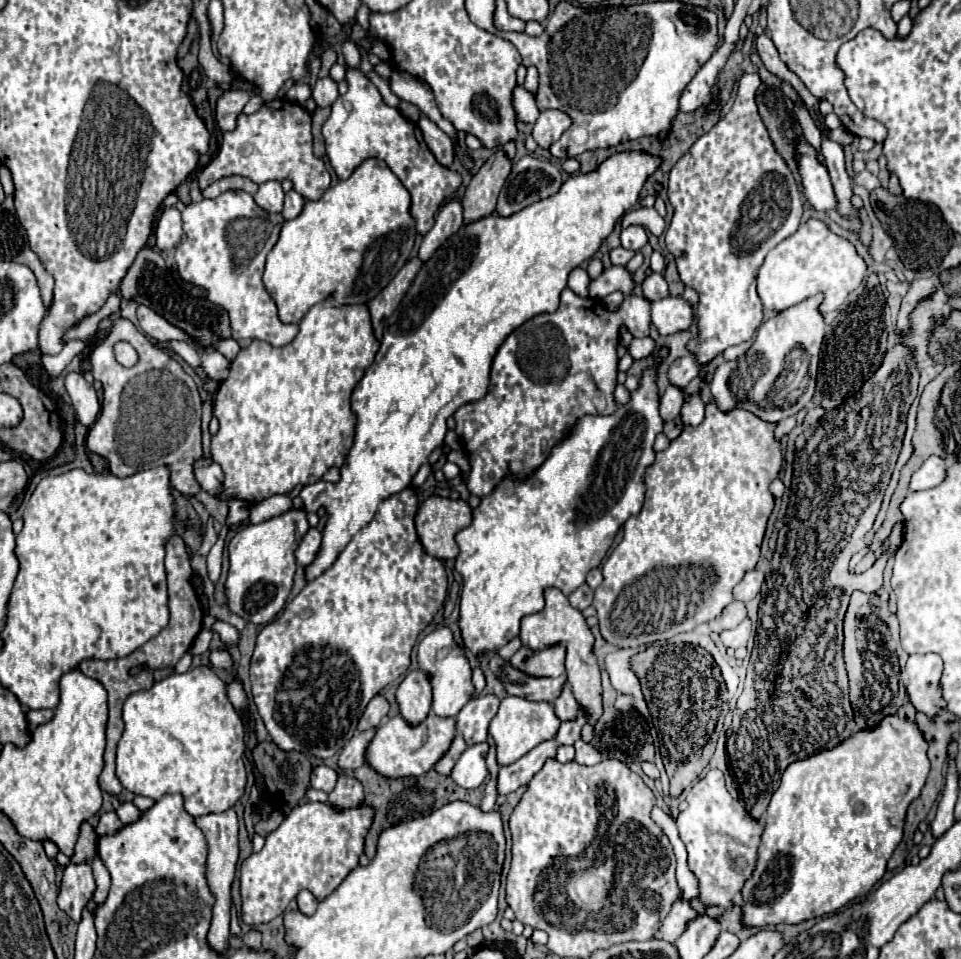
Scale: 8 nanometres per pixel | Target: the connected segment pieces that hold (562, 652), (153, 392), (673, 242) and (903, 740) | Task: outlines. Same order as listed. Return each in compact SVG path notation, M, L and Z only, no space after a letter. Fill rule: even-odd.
M554 644L544 650L532 650L528 646L522 646L508 660L508 664L512 668L518 668L520 672L526 672L526 676L542 678L542 676L564 674L564 660L566 660L566 648L562 648L562 644Z
M116 318L102 344L96 344L88 360L94 380L102 382L104 398L102 412L88 432L88 450L104 456L110 472L118 478L132 476L144 468L170 468L170 484L184 496L196 496L200 484L194 478L194 460L202 458L200 414L202 400L196 382L184 372L178 360L152 346L152 342L134 328L128 318ZM118 340L128 340L138 350L138 364L124 368L116 362L112 346Z
M756 72L742 74L740 88L734 104L718 124L702 134L692 148L674 164L668 178L668 200L674 208L670 226L664 232L666 248L674 256L680 280L684 286L698 292L696 306L696 336L686 344L686 350L694 356L700 366L700 378L706 380L704 368L722 354L728 346L752 340L756 328L762 324L762 302L756 294L756 276L766 254L780 244L784 238L798 230L802 218L802 200L798 184L776 152L754 102L756 90L760 86L760 76Z
M886 716L874 730L860 730L854 736L850 736L848 740L844 740L842 744L838 744L836 748L830 748L826 752L820 752L816 756L810 756L806 760L798 760L798 762L790 764L786 768L786 772L782 774L780 786L772 794L772 800L770 800L768 810L766 810L762 844L758 848L756 868L752 872L752 878L746 880L746 884L744 884L742 892L740 892L740 896L742 896L742 902L740 902L742 926L744 928L764 928L764 926L778 926L778 924L800 924L800 922L810 920L810 918L834 914L834 912L842 910L854 898L866 896L870 892L870 888L884 876L886 864L888 864L892 852L896 850L896 846L902 840L902 828L904 828L906 810L908 810L910 802L920 796L920 790L926 784L926 776L930 772L930 762L928 762L926 750L928 750L928 744L926 744L922 732L918 730L918 726L914 722L908 722L902 716Z

